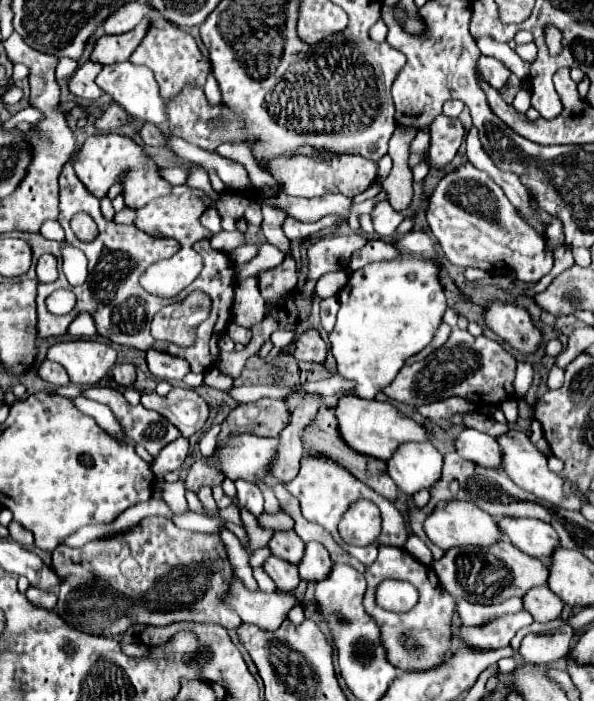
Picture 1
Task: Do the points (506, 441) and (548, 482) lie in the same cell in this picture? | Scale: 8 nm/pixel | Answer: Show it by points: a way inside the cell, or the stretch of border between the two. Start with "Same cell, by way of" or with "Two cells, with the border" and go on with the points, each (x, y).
Same cell, by way of (524, 468)

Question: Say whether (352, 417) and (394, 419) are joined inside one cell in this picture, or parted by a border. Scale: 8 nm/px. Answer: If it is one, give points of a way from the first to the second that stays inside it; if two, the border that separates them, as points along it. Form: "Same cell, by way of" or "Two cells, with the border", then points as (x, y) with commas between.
Same cell, by way of (371, 424)

